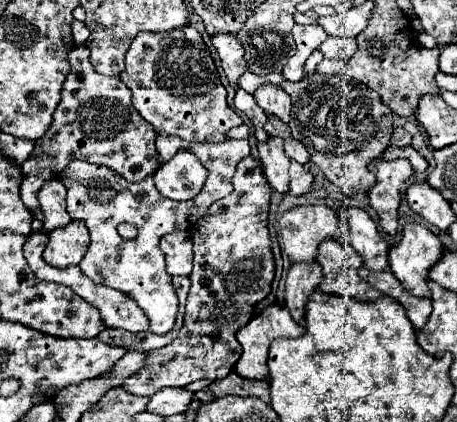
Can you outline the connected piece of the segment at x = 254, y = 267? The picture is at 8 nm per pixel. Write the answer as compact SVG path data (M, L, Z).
M244 157L238 163L232 185L234 191L228 197L212 203L204 217L200 217L190 229L194 243L194 269L190 273L192 285L188 291L184 325L170 345L146 353L144 367L122 383L122 389L126 389L128 393L150 397L162 387L184 387L196 379L222 379L234 369L236 361L240 359L242 347L236 341L236 333L250 321L254 303L268 295L270 283L274 279L274 257L268 235L268 203L272 189L262 175L260 163L254 157Z

